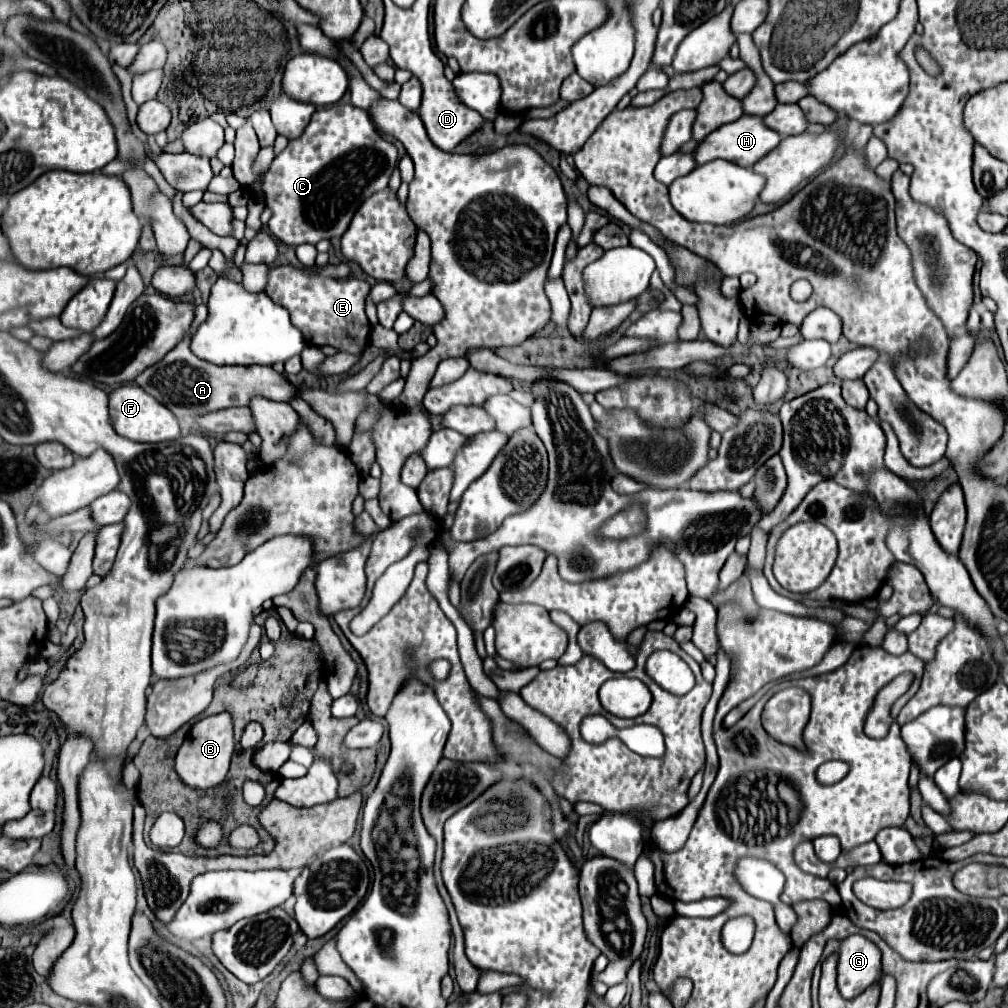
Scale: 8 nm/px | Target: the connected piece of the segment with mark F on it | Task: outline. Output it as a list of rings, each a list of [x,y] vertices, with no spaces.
[[[135,383],[121,385],[109,393],[109,423],[121,437],[139,443],[161,443],[179,437],[177,417]]]

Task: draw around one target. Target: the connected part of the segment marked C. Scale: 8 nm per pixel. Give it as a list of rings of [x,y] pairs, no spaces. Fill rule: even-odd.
[[[339,103],[317,109],[305,133],[299,139],[289,141],[289,145],[282,153],[275,156],[265,179],[261,181],[265,203],[273,211],[273,217],[267,225],[269,231],[279,241],[293,247],[301,243],[315,245],[321,239],[341,237],[349,227],[349,221],[355,215],[359,203],[363,203],[363,199],[371,197],[375,191],[381,191],[383,187],[389,185],[389,175],[395,165],[397,165],[395,145],[379,137],[367,111]]]

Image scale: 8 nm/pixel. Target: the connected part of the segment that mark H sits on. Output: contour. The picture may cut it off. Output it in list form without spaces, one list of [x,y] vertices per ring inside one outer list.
[[[743,115],[743,119],[737,119],[735,123],[725,123],[723,127],[719,127],[717,131],[713,131],[711,135],[707,135],[695,149],[693,157],[697,165],[703,165],[707,161],[713,159],[725,159],[731,163],[737,163],[741,167],[753,167],[761,157],[765,157],[771,149],[775,149],[781,141],[781,135],[771,131],[761,117],[753,117],[753,115]]]

